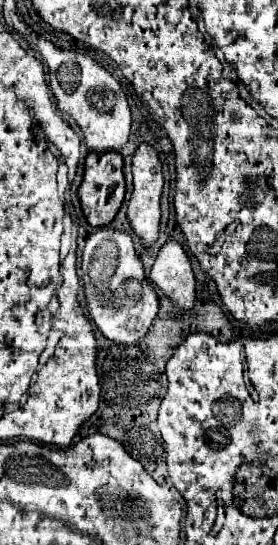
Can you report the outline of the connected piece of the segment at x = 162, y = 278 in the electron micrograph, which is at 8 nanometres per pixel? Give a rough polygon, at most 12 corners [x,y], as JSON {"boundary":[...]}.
{"boundary":[[178,242],[162,246],[150,280],[176,308],[194,306],[194,274]]}

